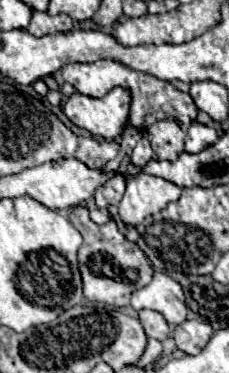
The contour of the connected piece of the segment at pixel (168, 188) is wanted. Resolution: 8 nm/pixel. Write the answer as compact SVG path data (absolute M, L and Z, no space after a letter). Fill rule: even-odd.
M138 172L128 178L124 198L118 204L120 218L126 226L138 226L146 216L160 212L166 204L180 198L180 188L164 178Z

